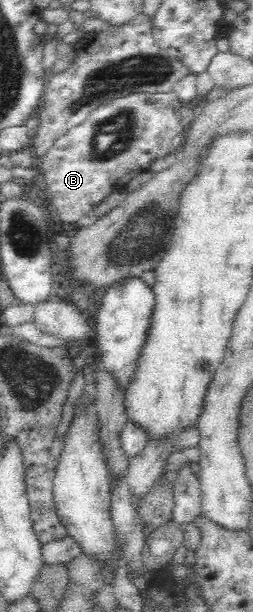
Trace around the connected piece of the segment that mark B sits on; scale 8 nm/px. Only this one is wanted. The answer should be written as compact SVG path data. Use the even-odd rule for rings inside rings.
M171 91L132 93L101 104L81 124L57 138L47 154L36 158L48 186L53 218L77 222L112 191L122 191L135 175L149 170L154 160L171 152L171 142L187 132L175 113L176 102Z

